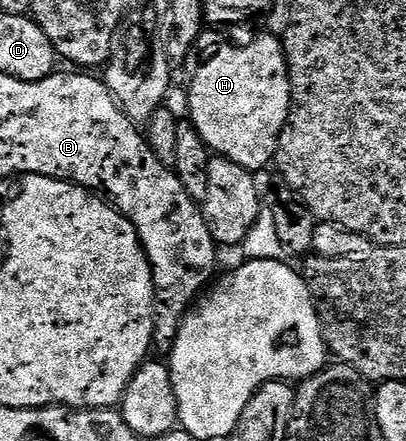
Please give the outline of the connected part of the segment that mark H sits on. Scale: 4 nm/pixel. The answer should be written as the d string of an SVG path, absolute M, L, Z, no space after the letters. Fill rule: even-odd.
M260 35L253 43L248 43L245 47L224 47L221 51L216 51L200 68L196 71L196 76L192 79L192 84L188 87L188 111L190 121L198 129L198 133L202 137L202 141L207 145L209 152L213 156L229 159L234 161L234 165L242 165L242 169L250 172L256 172L267 168L269 164L275 160L276 146L280 140L282 129L288 120L288 114L292 108L292 86L290 85L290 77L288 76L288 62L284 56L284 44L279 38L276 39L272 35Z

